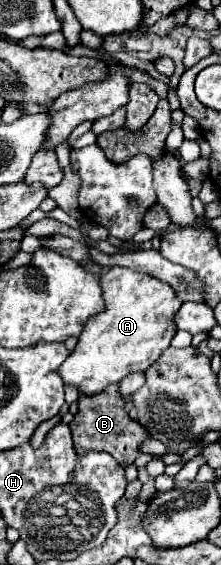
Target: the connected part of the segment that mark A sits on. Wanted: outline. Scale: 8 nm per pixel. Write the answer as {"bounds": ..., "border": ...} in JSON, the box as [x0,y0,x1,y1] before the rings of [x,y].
{"bounds":[58,266,182,396],"border":[[[112,266],[102,274],[100,286],[106,302],[104,312],[88,318],[74,352],[70,352],[58,370],[64,384],[76,386],[84,396],[100,394],[106,386],[118,384],[130,372],[144,372],[154,364],[162,350],[170,346],[176,332],[174,310],[182,306],[168,284],[124,266]]]}

